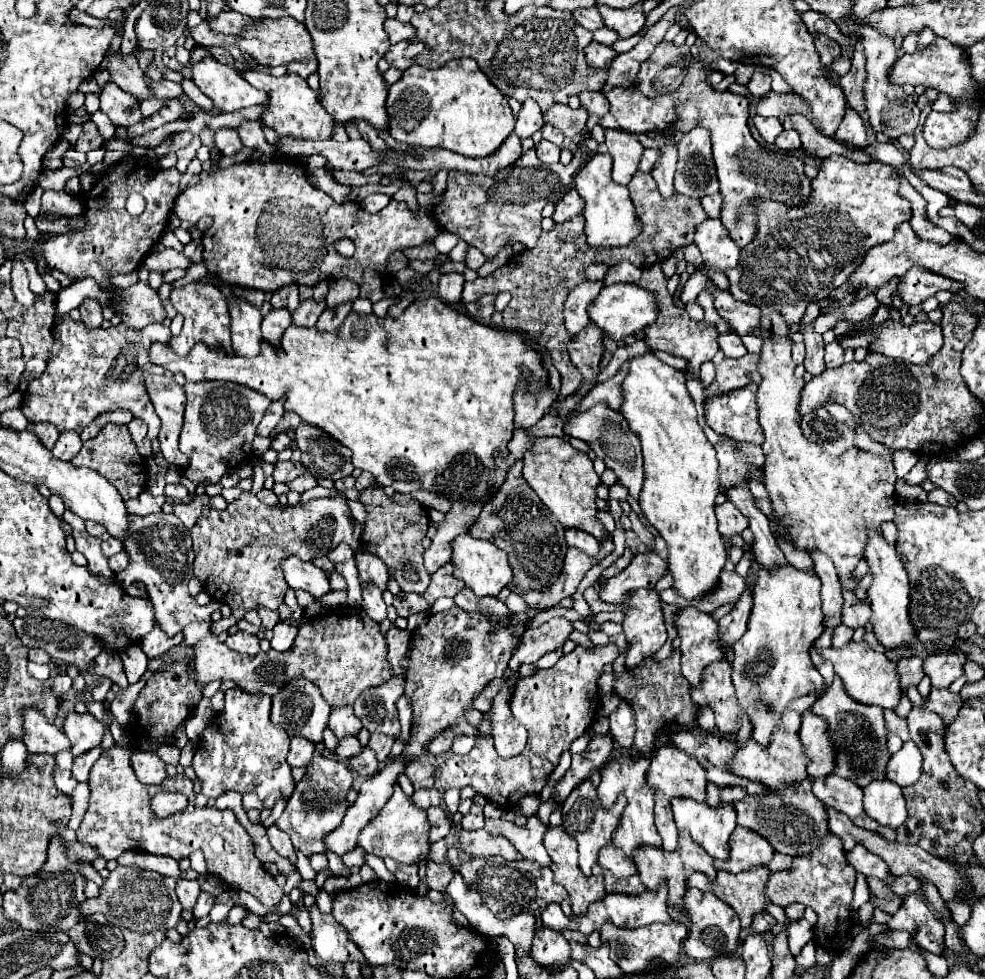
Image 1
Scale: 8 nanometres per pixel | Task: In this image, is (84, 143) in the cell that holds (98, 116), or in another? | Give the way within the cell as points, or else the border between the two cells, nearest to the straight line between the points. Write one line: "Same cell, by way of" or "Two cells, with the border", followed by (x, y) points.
Two cells, with the border (91, 119), (97, 125), (98, 131), (101, 133), (102, 137), (106, 141)

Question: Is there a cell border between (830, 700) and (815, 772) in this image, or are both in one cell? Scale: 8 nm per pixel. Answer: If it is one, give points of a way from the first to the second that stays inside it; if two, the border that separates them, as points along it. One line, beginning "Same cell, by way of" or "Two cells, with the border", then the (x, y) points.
Two cells, with the border (810, 709), (813, 713), (816, 713), (816, 716), (823, 716), (828, 721), (828, 736), (830, 736), (832, 744), (834, 744), (836, 749), (835, 774)

